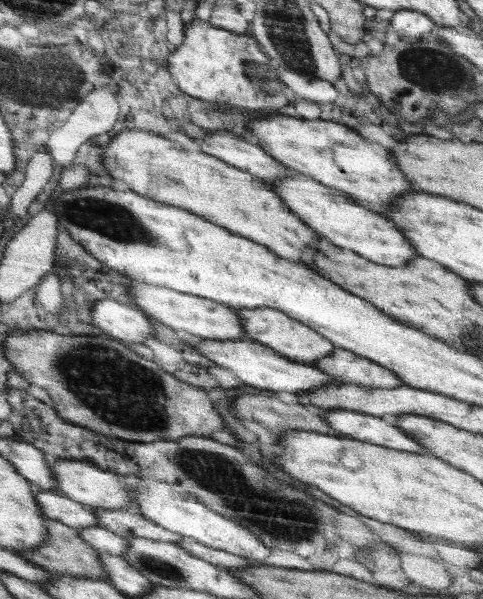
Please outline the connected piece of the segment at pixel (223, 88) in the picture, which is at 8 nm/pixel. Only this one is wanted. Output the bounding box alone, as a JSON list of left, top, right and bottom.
[166,17,295,114]

